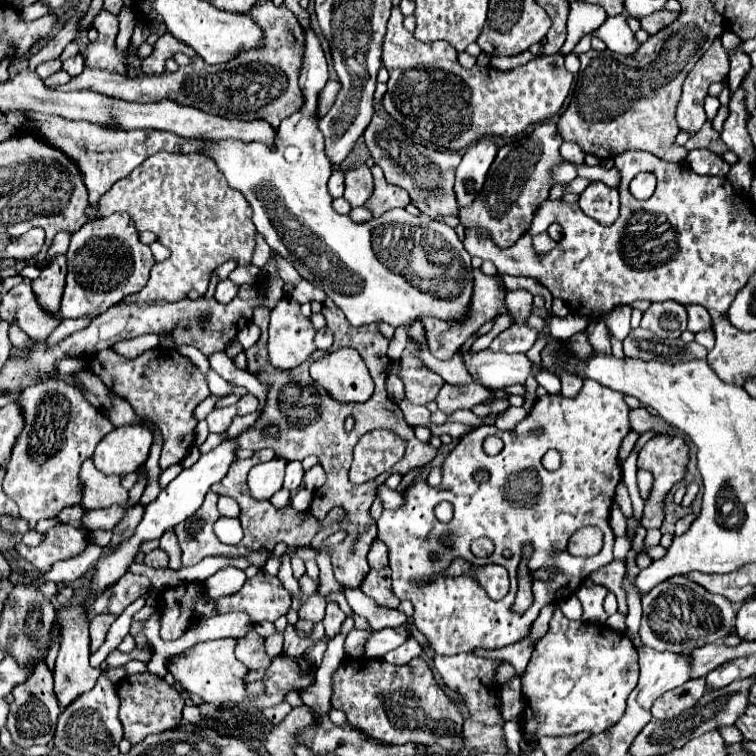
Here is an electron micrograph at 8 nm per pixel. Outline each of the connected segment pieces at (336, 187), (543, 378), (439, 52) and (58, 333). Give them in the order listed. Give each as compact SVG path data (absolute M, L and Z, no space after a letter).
M342 169L332 171L332 177L328 181L328 191L332 197L342 197L344 193L344 171Z
M542 369L542 371L536 375L536 381L538 381L548 393L560 393L560 377L554 375L552 371Z
M394 7L382 51L382 63L390 73L382 105L424 141L446 151L464 151L486 135L514 137L562 109L572 77L564 67L564 55L538 57L508 73L478 65L464 69L450 43L422 43L402 27L402 21L404 15Z
M82 317L82 319L62 319L60 325L50 333L50 337L46 339L46 343L48 343L48 345L56 345L56 343L62 341L64 337L68 337L70 333L76 333L78 329L84 329L90 321L92 321L92 317Z

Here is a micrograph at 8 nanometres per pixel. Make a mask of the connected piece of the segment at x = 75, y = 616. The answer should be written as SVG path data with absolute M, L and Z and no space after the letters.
M82 605L66 607L58 613L58 623L62 625L62 637L60 637L60 651L54 667L54 693L58 697L58 705L64 709L72 701L76 701L82 693L88 693L96 679L100 677L102 669L94 669L88 663L90 657L90 639L88 639L88 621L86 621L86 609Z

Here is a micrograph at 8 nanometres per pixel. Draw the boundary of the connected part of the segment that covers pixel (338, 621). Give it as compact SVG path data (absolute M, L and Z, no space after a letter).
M328 603L326 607L326 617L324 617L324 627L326 627L326 637L334 639L338 635L338 629L342 627L342 621L346 619L346 615L340 611L340 607L336 603Z

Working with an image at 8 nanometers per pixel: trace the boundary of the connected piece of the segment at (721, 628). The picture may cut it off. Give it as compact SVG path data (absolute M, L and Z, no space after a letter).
M684 575L656 585L642 597L642 621L638 635L646 647L656 651L690 653L690 649L716 643L726 633L734 633L736 607L720 595L710 595L704 587L688 581Z

